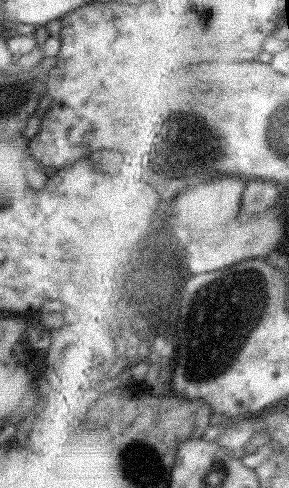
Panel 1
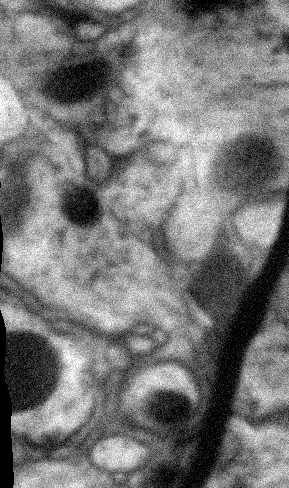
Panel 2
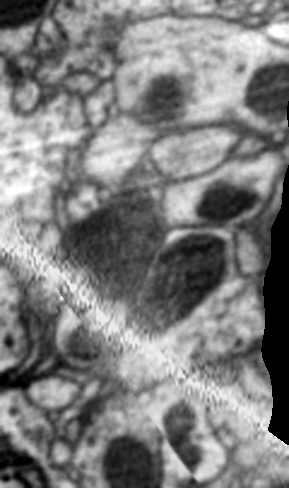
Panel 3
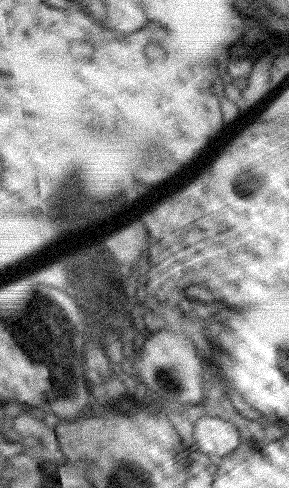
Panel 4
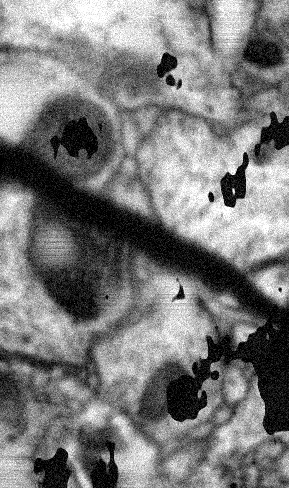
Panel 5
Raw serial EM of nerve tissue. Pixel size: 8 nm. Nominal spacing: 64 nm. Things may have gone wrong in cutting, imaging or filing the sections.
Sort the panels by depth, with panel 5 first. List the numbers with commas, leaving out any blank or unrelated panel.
5, 4, 1, 2, 3

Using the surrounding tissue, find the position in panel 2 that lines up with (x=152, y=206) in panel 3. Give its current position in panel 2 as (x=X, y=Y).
(x=245, y=276)

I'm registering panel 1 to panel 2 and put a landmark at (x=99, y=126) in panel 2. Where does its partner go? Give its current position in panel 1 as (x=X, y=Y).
(x=35, y=140)

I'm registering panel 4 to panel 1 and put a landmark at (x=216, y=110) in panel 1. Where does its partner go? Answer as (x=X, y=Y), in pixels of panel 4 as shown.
(x=60, y=168)

